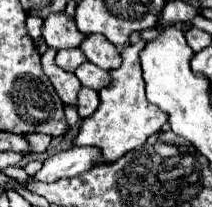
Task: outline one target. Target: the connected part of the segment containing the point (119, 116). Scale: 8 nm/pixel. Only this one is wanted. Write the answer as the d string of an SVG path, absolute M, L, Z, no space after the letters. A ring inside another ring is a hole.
M147 40L129 44L121 52L121 66L111 70L111 84L99 92L101 104L97 112L83 120L81 130L75 138L75 146L99 146L103 150L103 162L113 162L125 152L139 148L151 134L161 132L161 126L167 122L167 114L153 106L145 96L145 80L141 74L139 54L145 48Z

